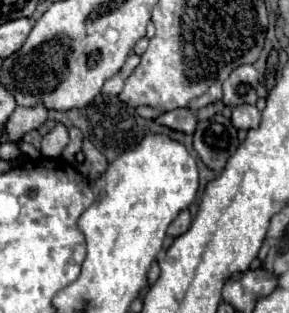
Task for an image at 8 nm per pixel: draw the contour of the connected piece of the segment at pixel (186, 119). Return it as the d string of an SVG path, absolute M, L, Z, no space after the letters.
M172 109L156 117L156 123L166 125L172 131L182 131L182 133L194 133L196 129L196 117L188 109Z

